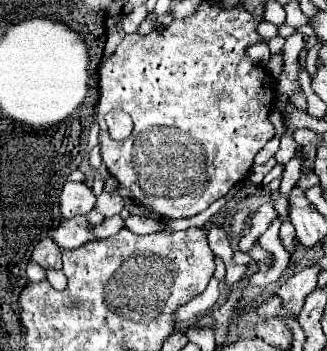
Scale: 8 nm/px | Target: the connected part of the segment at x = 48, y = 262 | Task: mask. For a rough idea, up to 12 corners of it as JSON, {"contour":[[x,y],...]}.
{"contour":[[51,238],[35,246],[31,260],[43,268],[61,268],[61,248]]}

